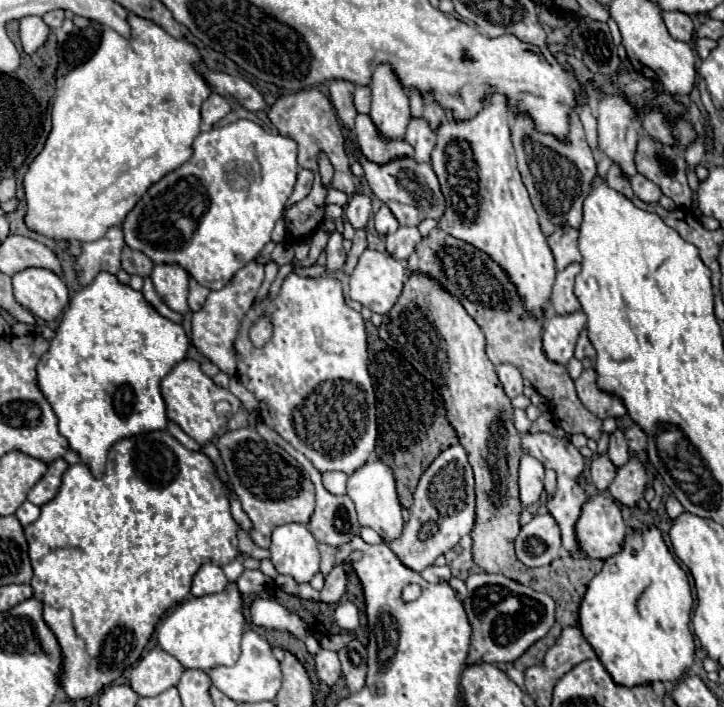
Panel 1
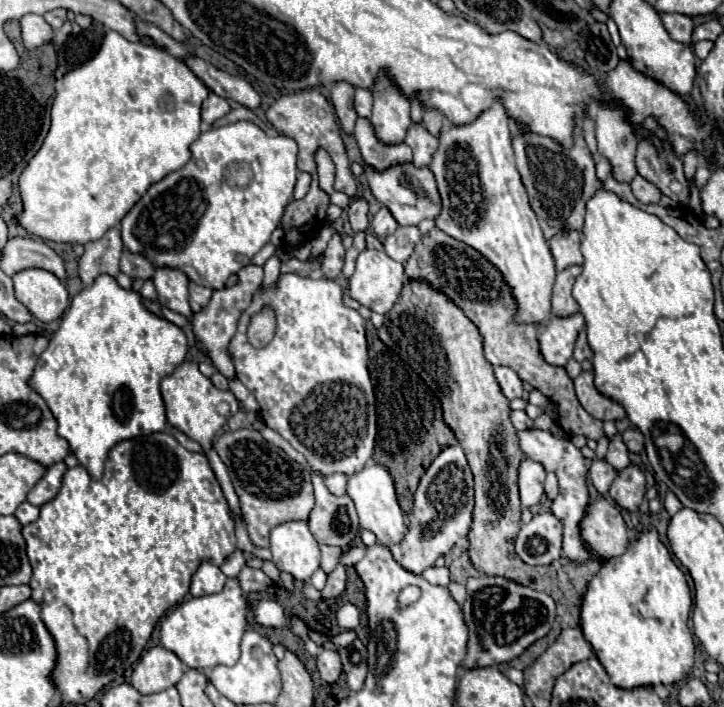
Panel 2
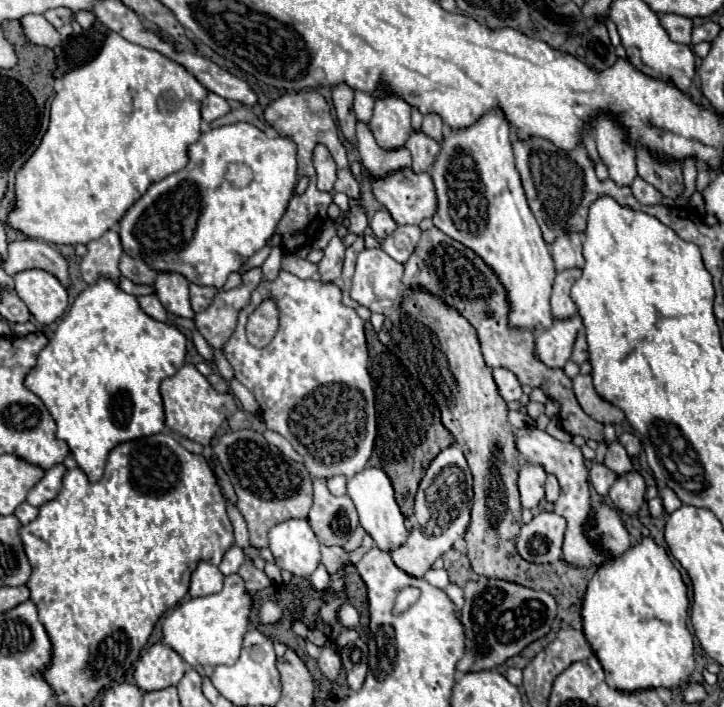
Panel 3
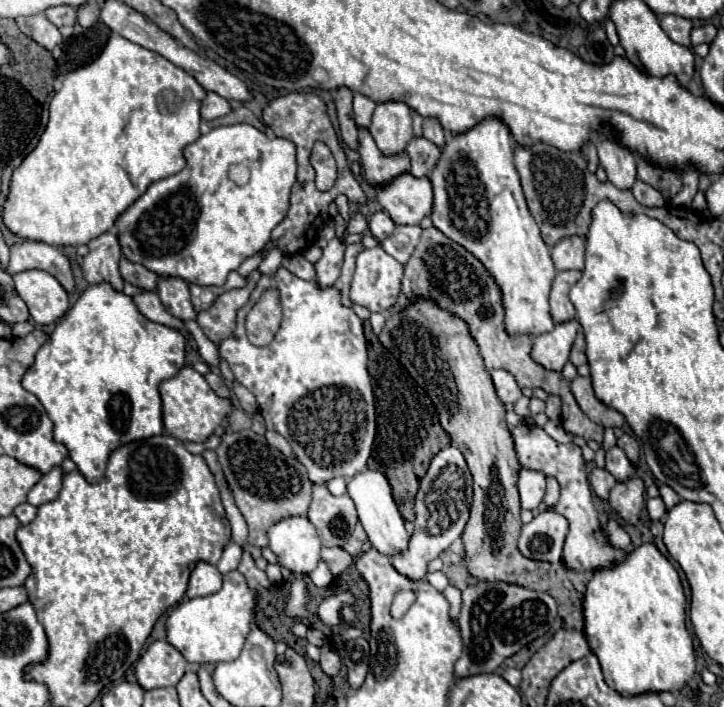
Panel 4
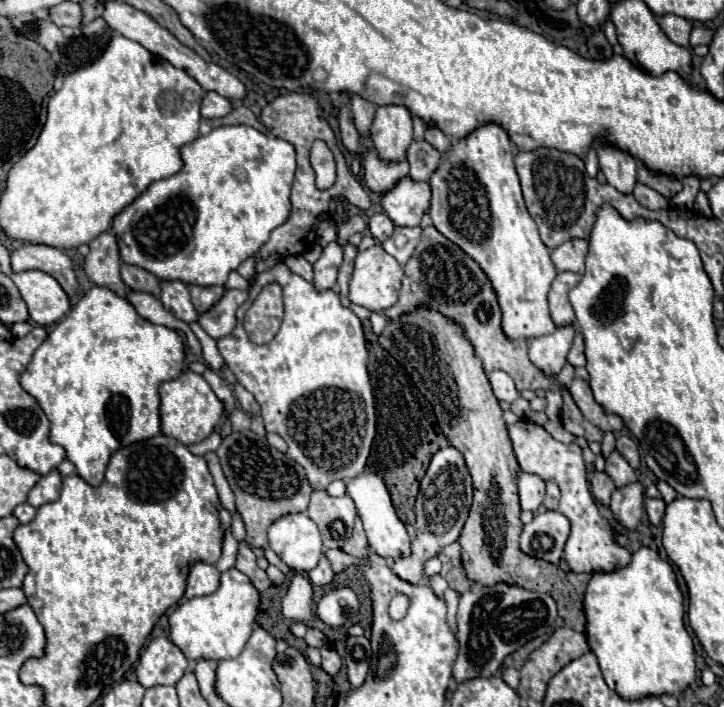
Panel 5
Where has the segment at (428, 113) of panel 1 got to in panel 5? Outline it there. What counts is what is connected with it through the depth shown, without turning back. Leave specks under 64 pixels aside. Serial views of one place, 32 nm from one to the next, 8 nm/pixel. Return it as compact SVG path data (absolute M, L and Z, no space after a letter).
M426 124L426 134L424 134L424 138L426 138L438 152L446 152L446 150L450 148L448 136L446 136L440 128L436 128L436 126L432 126L432 124Z

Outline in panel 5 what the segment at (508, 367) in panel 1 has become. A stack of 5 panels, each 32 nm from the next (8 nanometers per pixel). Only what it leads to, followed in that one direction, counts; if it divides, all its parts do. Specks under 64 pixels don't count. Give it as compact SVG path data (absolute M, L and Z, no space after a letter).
M494 370L488 374L488 380L492 384L492 390L496 394L498 400L504 400L504 402L514 402L516 398L520 398L520 392L516 390L516 384L514 380L506 374L506 372L500 372L500 370Z

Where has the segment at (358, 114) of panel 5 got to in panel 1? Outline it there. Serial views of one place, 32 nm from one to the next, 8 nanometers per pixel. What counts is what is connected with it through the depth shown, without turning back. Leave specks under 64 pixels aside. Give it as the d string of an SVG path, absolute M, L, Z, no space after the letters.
M358 86L356 94L354 94L354 106L356 106L356 110L368 114L368 110L370 110L370 98L372 98L370 88L368 86Z

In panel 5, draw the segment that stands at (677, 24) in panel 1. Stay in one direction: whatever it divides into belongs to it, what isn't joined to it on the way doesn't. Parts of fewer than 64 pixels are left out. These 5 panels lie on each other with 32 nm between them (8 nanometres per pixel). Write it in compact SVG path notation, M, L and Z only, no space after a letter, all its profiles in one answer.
M664 14L658 18L658 24L674 44L690 48L690 30L692 30L690 20L676 14Z

